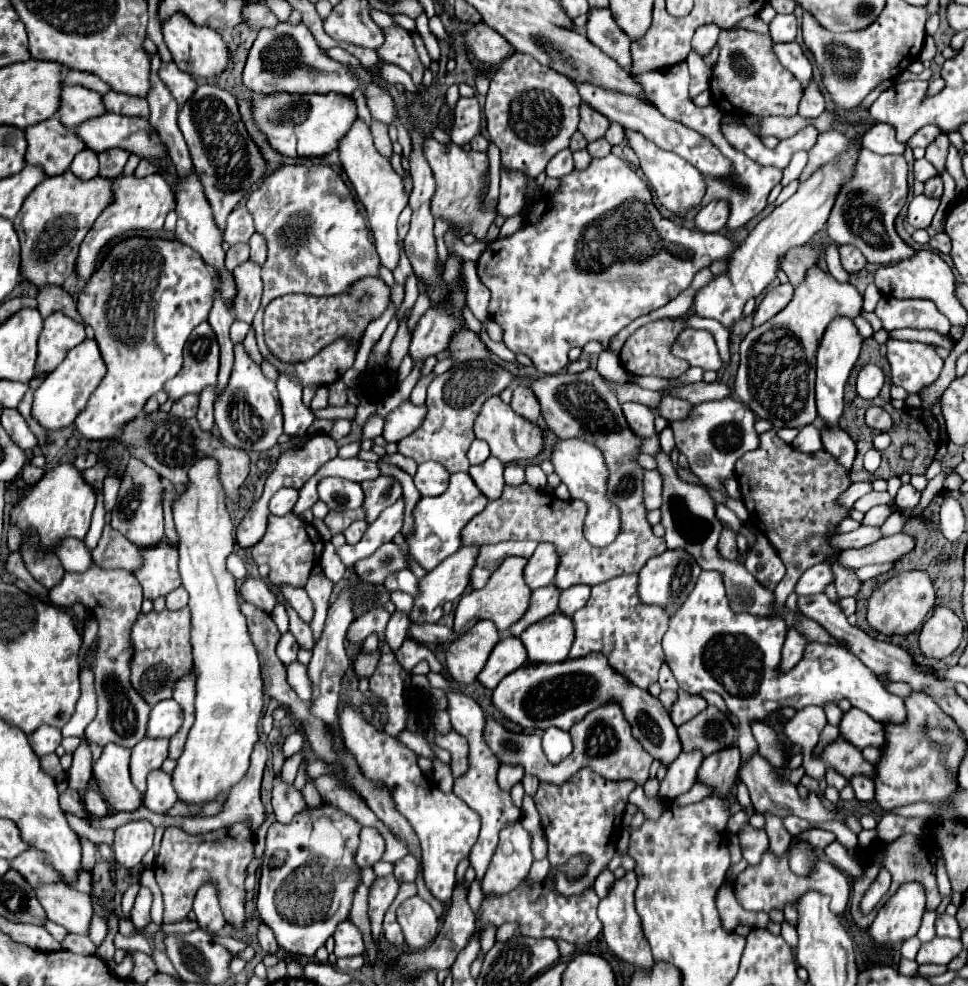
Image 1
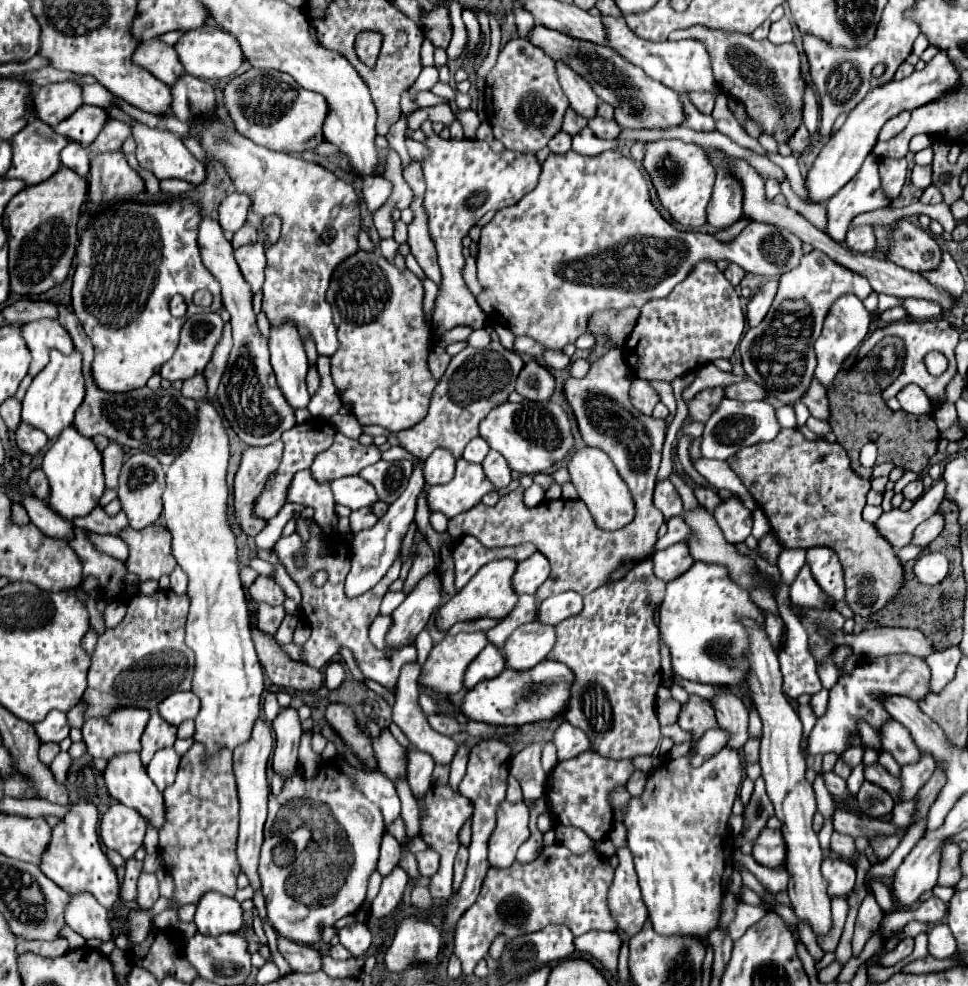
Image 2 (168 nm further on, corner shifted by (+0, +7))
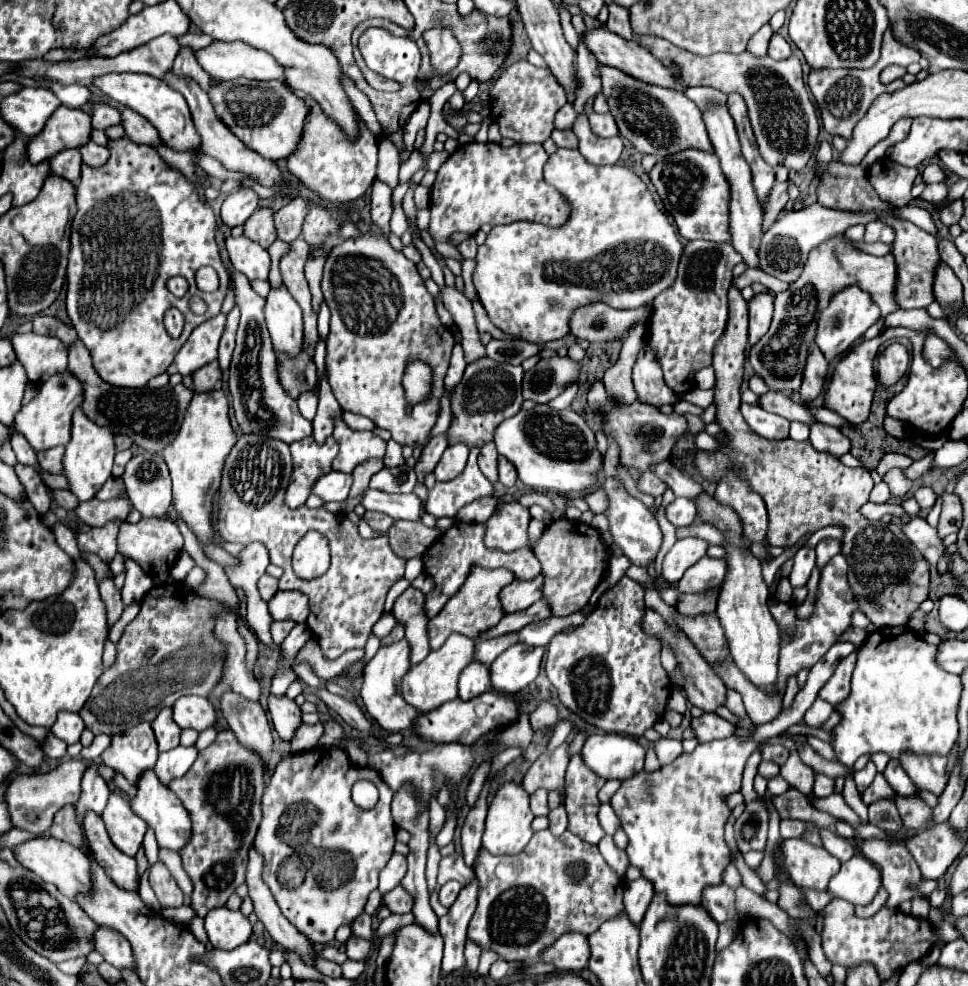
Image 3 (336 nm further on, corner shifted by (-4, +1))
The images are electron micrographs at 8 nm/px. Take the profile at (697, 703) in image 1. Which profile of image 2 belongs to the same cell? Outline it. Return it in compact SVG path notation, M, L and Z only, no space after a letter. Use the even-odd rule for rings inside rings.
M690 695L688 701L682 705L680 715L678 715L678 725L694 733L694 739L698 739L704 731L716 727L716 717L714 717L714 707L710 699Z

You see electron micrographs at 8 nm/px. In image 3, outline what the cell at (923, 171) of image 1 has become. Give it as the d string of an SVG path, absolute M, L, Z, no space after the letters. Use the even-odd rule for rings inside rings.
M932 183L932 185L926 185L920 199L928 205L936 205L936 203L946 199L946 193L948 193L948 187L944 183Z

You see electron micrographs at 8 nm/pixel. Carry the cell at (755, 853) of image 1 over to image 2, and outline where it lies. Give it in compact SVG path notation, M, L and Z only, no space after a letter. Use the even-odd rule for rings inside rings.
M764 827L758 833L758 839L754 839L752 843L754 843L752 857L760 865L766 865L766 867L780 867L780 865L784 865L786 845L782 843L780 829L768 829L768 827Z

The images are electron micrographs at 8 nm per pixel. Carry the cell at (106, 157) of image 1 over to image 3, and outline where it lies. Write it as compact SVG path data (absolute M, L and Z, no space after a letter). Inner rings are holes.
M98 101L92 105L92 127L104 131L108 125L114 123L120 123L120 109L114 103Z

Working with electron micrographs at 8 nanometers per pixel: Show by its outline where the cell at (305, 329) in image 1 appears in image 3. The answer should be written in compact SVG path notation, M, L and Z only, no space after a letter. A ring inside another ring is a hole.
M366 231L358 237L346 239L334 245L328 253L322 277L322 293L324 301L330 307L330 335L326 339L326 367L330 375L330 385L336 401L342 411L352 411L364 417L370 417L380 429L388 429L392 439L400 445L408 447L424 447L430 441L430 431L436 425L440 413L440 399L444 395L444 377L448 371L450 355L452 355L452 331L440 323L440 317L434 309L434 299L424 287L424 279L420 277L416 265L408 261L402 251L396 251L382 233ZM410 357L422 357L430 361L434 369L434 395L430 401L416 405L412 413L406 413L406 403L402 397L402 373L406 369L406 361Z

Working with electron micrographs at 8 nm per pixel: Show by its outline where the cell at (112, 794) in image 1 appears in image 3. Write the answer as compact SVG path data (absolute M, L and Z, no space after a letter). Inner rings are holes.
M146 771L140 777L138 793L132 799L132 807L134 807L134 813L138 817L142 817L156 831L156 841L158 841L160 847L166 847L166 849L172 849L172 851L180 851L188 843L190 831L192 831L190 815L184 809L182 801L178 801L178 797L166 785L162 785L152 771Z

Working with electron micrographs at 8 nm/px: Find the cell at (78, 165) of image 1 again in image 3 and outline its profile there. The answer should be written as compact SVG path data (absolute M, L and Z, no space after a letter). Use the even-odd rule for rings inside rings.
M66 149L66 151L56 153L54 157L50 157L48 165L54 175L60 175L72 183L78 183L80 167L82 167L82 157L80 157L78 149Z

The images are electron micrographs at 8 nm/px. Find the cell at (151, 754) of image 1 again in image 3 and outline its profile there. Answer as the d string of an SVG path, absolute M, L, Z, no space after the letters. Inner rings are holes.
M164 707L158 717L152 721L152 729L158 739L160 751L174 749L180 743L180 727L172 719L172 707Z

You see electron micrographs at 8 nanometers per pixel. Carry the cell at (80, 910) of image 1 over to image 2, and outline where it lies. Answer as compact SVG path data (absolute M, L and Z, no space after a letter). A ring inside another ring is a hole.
M88 891L70 895L70 901L64 909L64 919L66 925L70 925L84 939L92 937L98 937L102 941L112 939L110 913L94 899L94 895L88 895Z

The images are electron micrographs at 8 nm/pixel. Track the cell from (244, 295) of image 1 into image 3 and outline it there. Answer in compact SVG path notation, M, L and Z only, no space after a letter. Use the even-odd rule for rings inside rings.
M246 235L228 237L226 247L236 271L244 273L248 279L268 279L270 255L264 247L260 247Z

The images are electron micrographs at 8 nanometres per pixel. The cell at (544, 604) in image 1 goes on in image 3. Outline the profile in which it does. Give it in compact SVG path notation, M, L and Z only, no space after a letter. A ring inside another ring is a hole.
M510 633L510 635L502 635L496 639L482 639L476 641L476 649L474 649L474 661L480 661L484 665L492 665L494 659L504 653L508 647L512 647L514 643L518 643L518 635Z

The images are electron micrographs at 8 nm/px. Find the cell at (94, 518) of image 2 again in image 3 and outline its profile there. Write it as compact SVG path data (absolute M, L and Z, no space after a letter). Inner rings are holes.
M90 499L86 503L80 503L76 509L76 517L80 523L90 525L90 527L102 527L106 521L114 519L114 517L122 517L126 519L128 515L128 501L126 499L108 499L108 501L100 501L100 499Z

